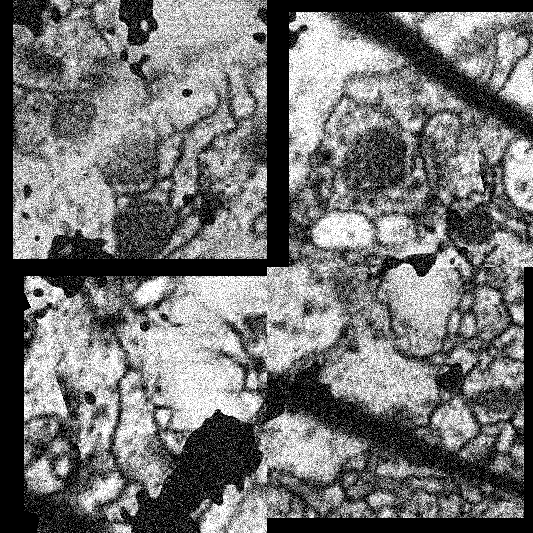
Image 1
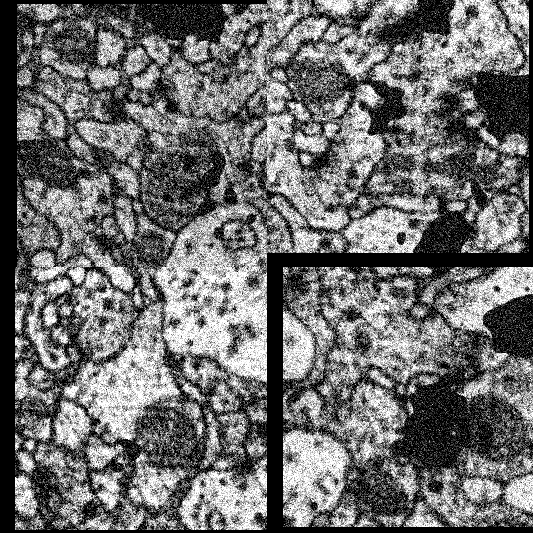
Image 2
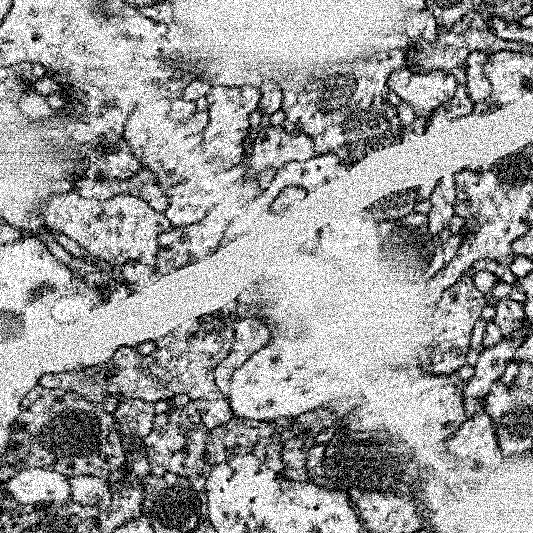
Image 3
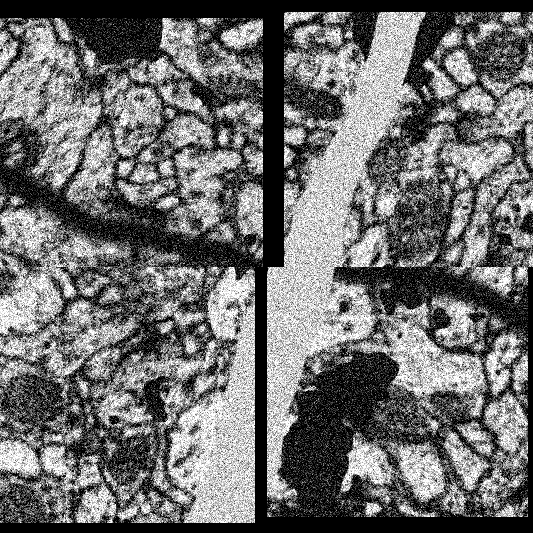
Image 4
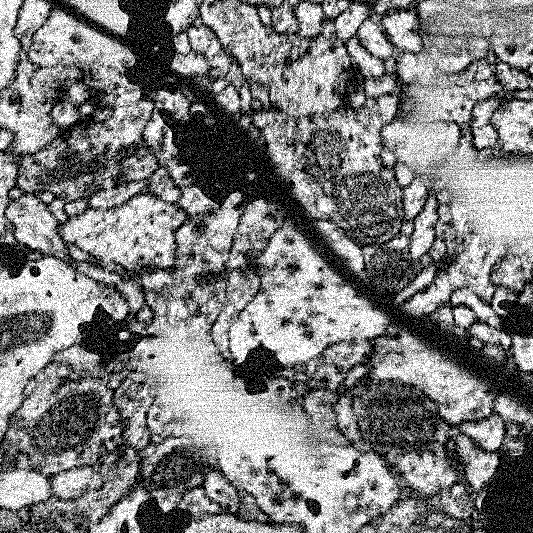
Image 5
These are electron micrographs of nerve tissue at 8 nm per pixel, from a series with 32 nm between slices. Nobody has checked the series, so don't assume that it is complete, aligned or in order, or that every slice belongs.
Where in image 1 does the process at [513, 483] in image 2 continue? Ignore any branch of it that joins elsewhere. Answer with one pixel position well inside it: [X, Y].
[351, 231]

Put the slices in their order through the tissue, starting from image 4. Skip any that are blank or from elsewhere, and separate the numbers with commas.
4, 1, 3, 5, 2

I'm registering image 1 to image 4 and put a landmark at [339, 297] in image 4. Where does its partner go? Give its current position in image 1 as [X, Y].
[301, 301]

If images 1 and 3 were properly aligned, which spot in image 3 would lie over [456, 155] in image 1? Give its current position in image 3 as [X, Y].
[150, 435]

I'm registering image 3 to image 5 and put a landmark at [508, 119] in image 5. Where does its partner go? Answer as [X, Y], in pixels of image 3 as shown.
[501, 70]

